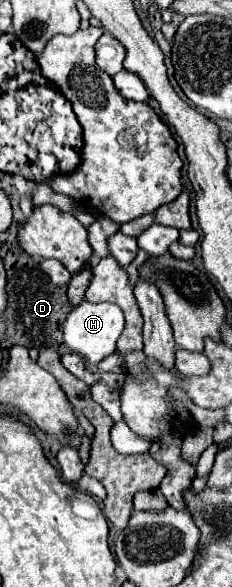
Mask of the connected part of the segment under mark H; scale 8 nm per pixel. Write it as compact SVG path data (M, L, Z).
M83 299L65 317L63 341L73 353L79 353L89 363L97 365L101 359L105 359L107 355L115 353L115 343L117 343L117 339L119 339L119 335L123 331L123 325L125 325L123 311L119 311L117 305L111 305L111 303L89 303L89 301Z

